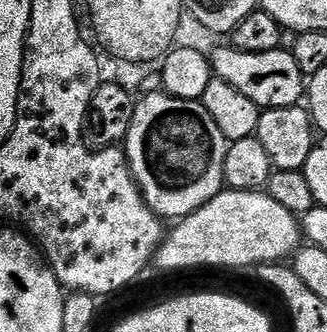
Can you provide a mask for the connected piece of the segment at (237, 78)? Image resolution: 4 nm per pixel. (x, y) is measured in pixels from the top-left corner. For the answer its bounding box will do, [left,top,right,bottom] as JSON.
[210,44,305,111]

